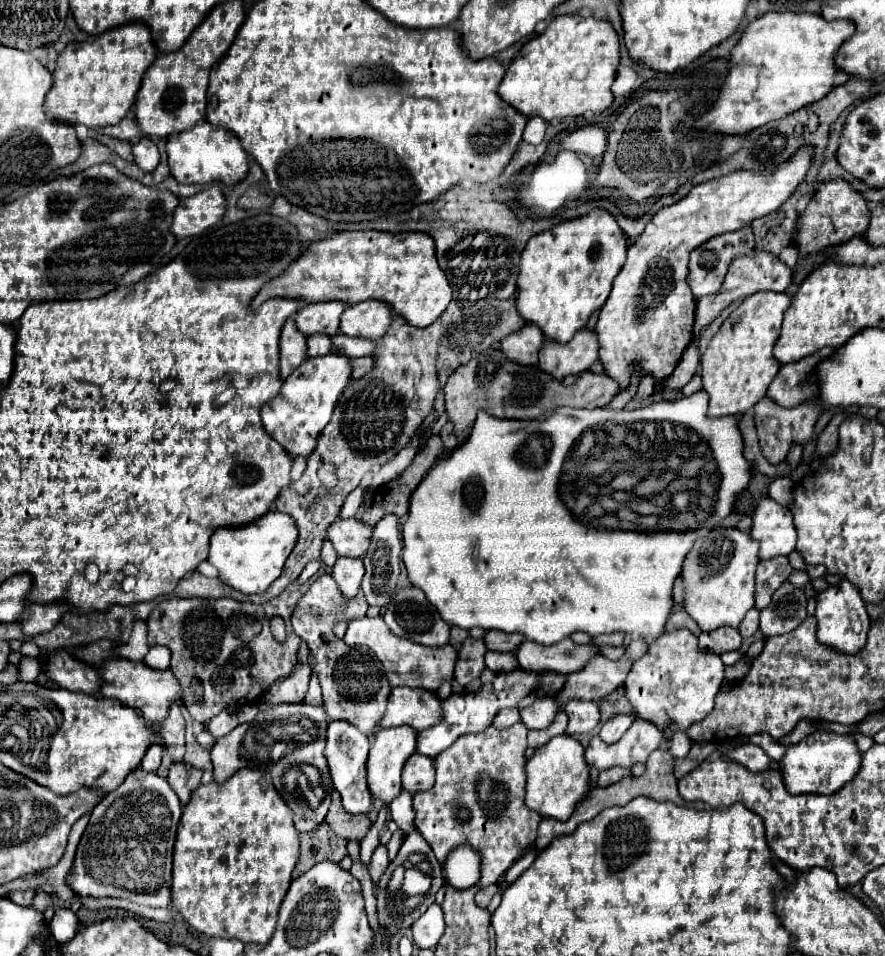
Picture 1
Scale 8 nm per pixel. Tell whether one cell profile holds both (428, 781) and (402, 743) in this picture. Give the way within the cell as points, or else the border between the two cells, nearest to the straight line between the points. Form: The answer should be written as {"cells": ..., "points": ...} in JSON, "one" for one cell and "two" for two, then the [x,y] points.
{"cells":"two","points":[[403,790],[401,784],[402,769],[404,768],[406,761],[410,758],[410,755],[413,755],[415,752]]}

